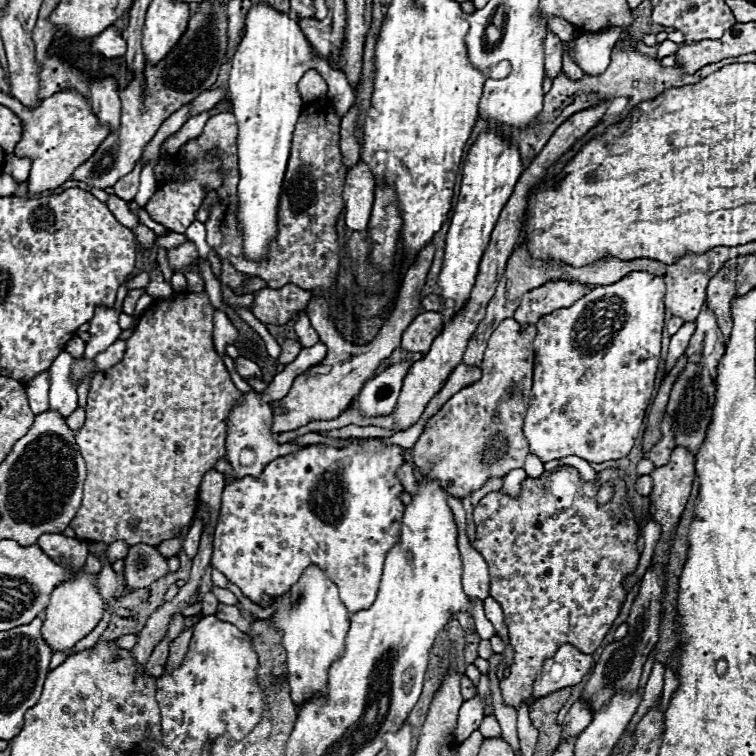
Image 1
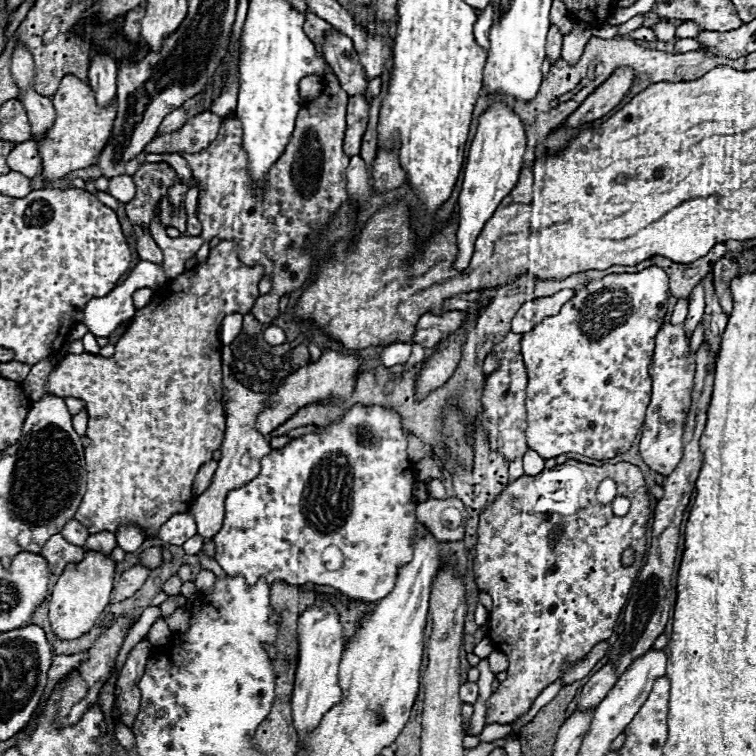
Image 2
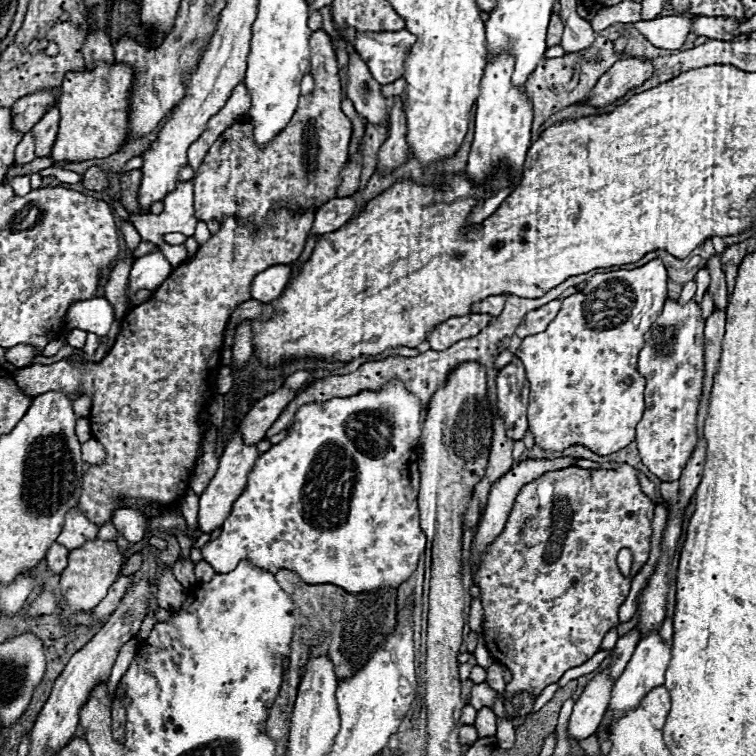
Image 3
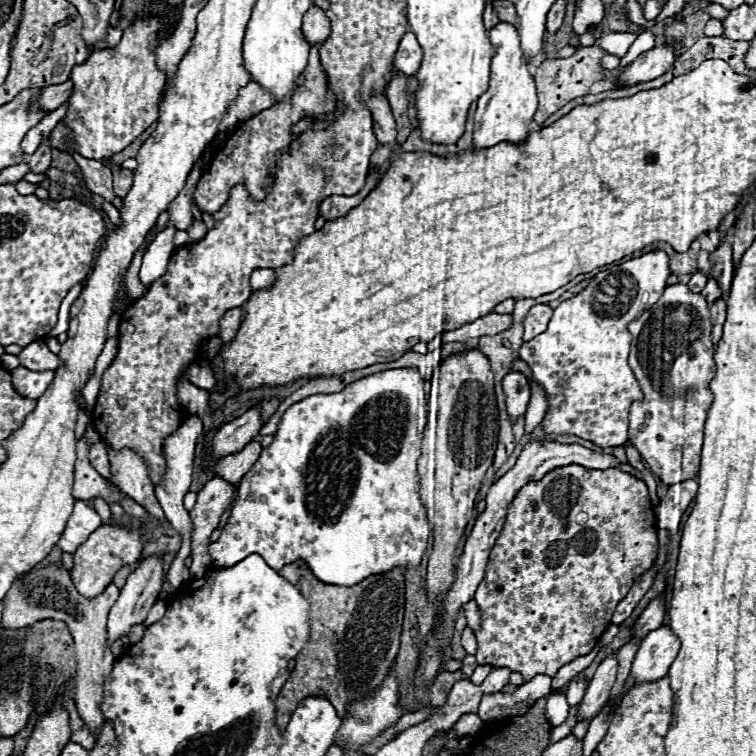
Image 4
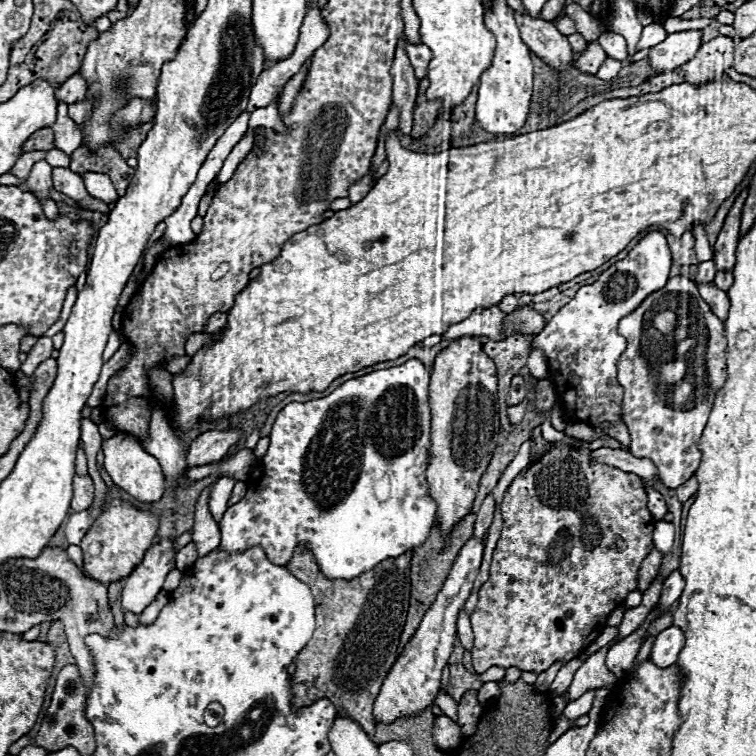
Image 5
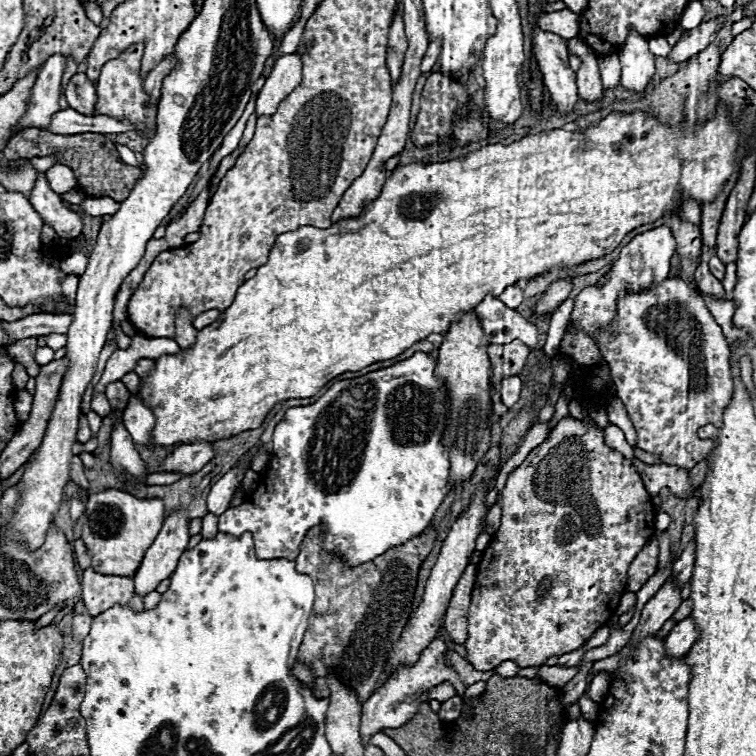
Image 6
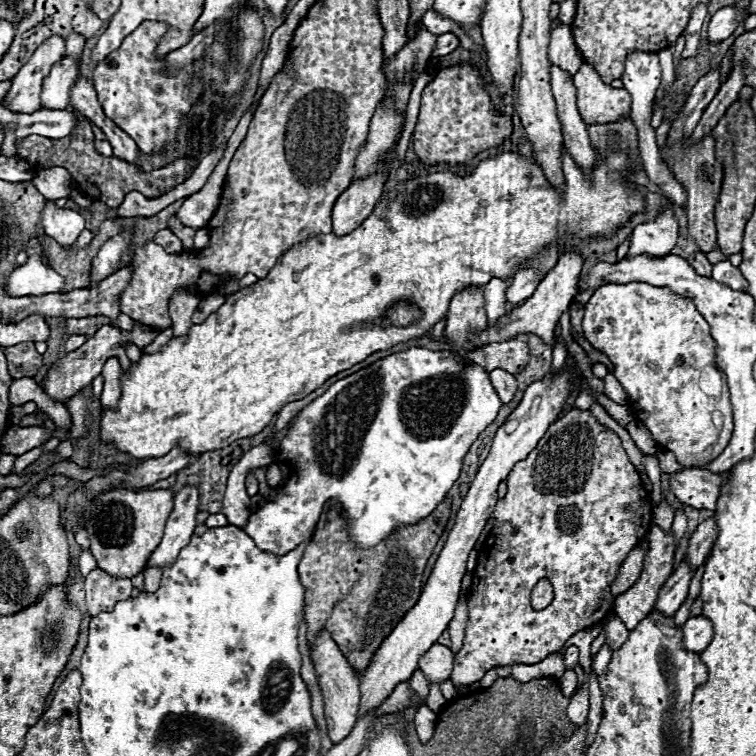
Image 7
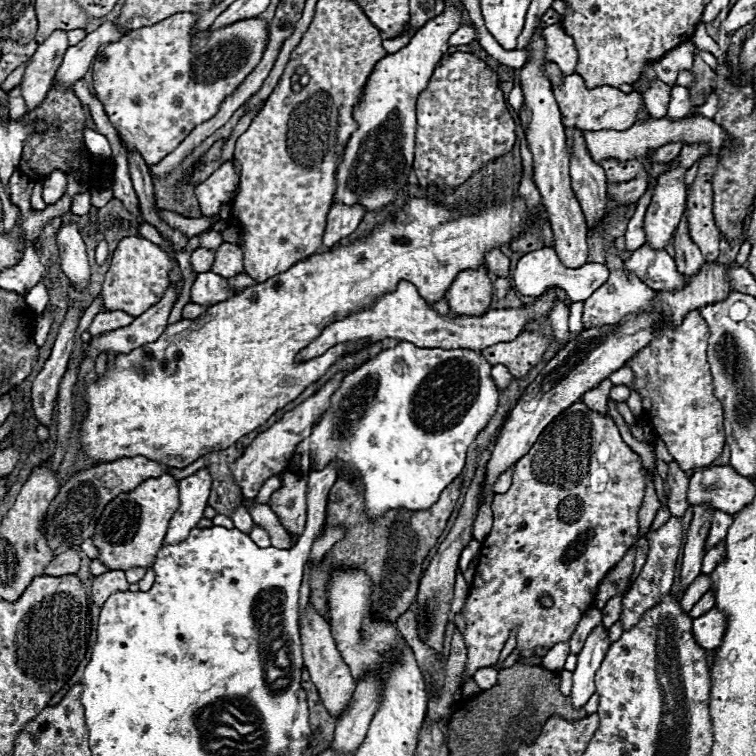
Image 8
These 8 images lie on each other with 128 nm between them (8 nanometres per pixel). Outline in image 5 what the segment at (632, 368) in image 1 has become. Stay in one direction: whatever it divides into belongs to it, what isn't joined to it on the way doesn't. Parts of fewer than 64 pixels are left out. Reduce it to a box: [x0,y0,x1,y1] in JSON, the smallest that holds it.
[530,234,672,428]

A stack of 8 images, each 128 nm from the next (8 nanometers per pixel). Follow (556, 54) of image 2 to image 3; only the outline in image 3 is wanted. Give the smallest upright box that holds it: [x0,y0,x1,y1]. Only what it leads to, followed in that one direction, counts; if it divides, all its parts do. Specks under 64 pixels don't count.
[548,14,562,46]

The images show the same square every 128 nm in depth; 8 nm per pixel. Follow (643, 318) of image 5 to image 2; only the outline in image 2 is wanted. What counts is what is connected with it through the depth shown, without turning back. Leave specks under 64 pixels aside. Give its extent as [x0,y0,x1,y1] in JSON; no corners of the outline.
[640,324,694,476]

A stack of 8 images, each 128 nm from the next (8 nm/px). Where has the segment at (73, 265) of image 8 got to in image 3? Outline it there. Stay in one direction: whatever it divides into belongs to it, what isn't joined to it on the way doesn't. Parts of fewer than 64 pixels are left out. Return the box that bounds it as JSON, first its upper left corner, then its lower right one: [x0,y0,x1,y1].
[32,106,60,156]

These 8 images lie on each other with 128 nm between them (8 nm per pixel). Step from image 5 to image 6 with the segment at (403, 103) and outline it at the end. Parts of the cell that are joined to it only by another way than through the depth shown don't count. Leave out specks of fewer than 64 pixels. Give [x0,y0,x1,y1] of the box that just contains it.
[388,4,408,84]

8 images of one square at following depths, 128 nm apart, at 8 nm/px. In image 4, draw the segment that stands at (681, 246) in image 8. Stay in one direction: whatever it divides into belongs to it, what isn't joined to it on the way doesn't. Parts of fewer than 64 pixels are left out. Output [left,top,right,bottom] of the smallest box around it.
[710,298,726,346]

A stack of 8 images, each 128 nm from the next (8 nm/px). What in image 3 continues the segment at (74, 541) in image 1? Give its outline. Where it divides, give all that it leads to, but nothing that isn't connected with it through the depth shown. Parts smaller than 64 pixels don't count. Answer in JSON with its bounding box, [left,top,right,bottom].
[46,542,68,574]

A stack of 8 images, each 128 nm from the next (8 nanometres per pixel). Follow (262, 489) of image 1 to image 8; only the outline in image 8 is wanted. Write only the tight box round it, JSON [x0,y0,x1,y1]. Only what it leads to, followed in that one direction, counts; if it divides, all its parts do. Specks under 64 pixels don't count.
[250,342,498,548]

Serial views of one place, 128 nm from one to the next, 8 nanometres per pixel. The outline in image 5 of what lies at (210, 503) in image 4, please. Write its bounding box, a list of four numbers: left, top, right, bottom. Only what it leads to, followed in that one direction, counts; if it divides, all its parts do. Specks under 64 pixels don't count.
[192,486,220,556]

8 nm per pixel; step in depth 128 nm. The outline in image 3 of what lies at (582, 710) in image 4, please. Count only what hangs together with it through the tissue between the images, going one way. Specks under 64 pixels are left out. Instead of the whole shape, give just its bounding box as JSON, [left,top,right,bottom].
[568,670,614,742]

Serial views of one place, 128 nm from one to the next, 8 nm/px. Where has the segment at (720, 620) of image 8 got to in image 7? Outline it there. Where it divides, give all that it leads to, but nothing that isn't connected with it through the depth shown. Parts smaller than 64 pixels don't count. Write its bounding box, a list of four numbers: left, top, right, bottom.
[682,616,712,652]

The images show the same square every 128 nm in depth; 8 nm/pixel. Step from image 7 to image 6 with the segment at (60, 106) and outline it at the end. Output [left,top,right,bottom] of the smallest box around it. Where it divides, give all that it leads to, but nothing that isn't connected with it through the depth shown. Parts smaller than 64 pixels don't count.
[12,54,66,136]

